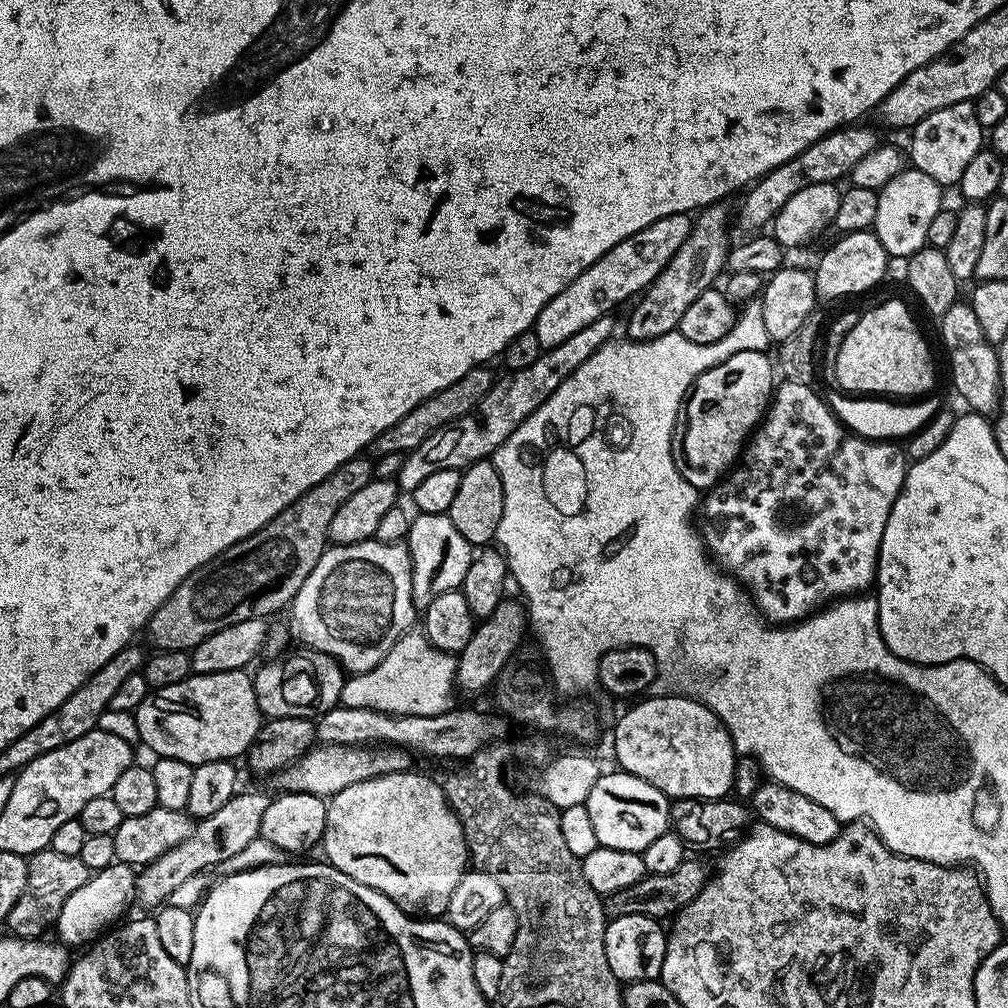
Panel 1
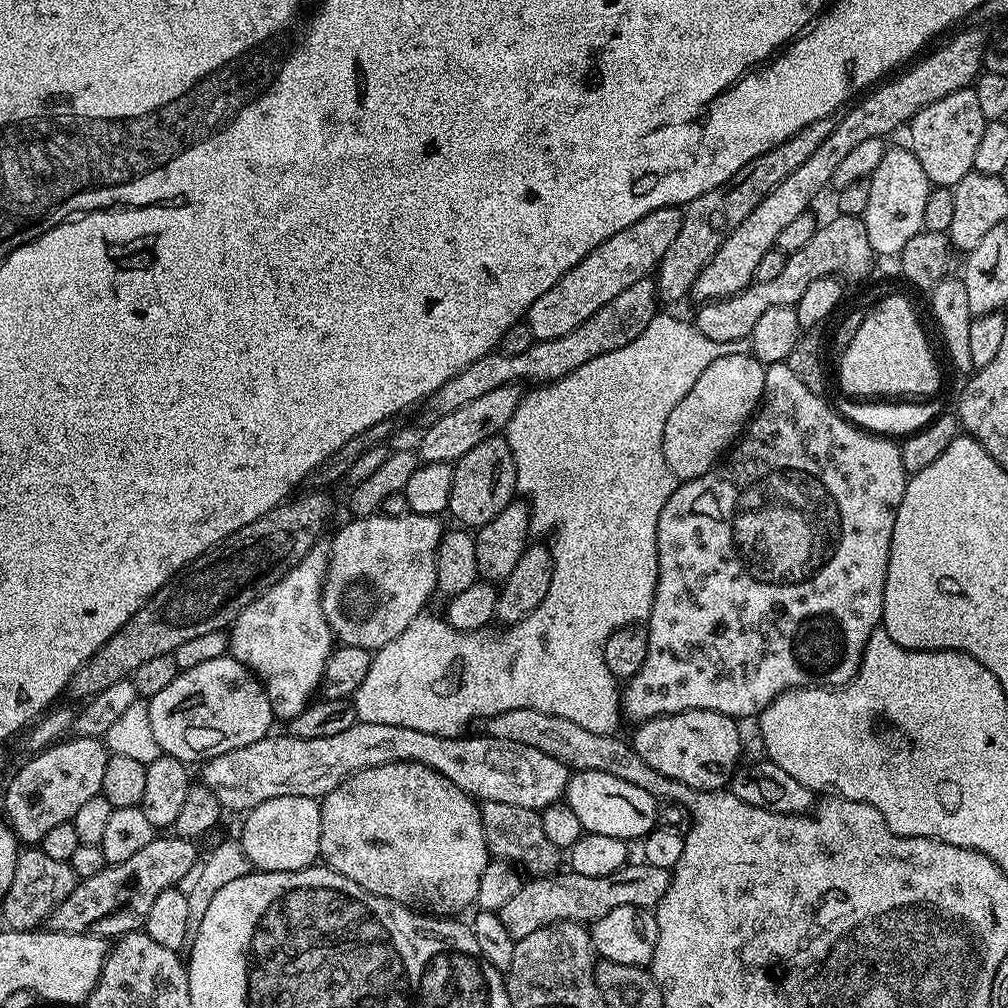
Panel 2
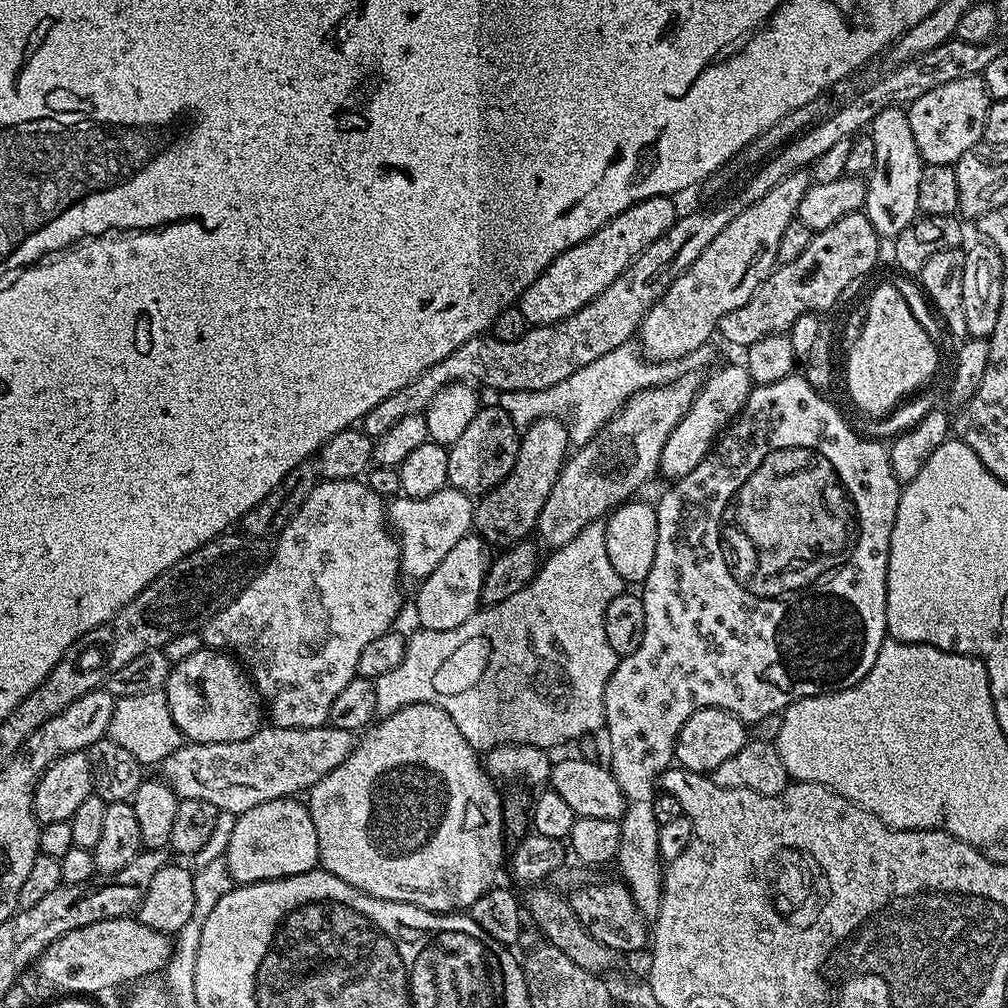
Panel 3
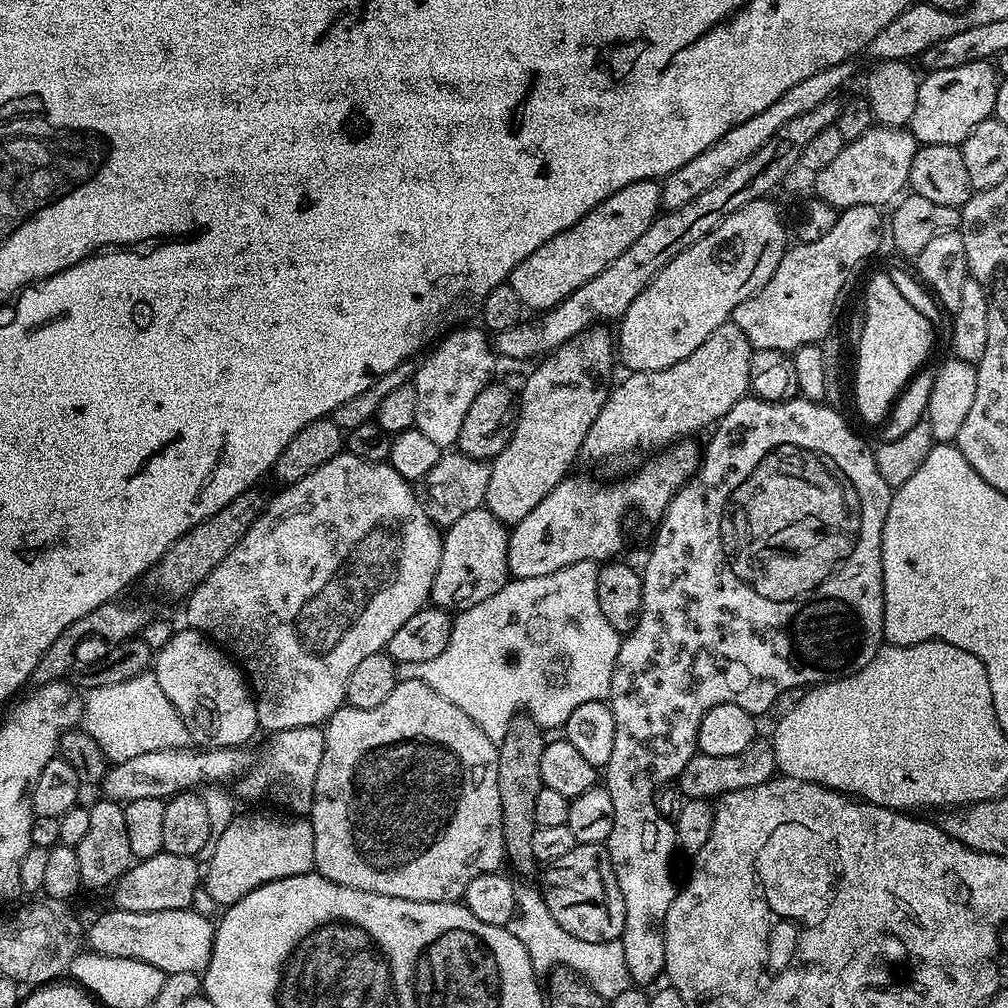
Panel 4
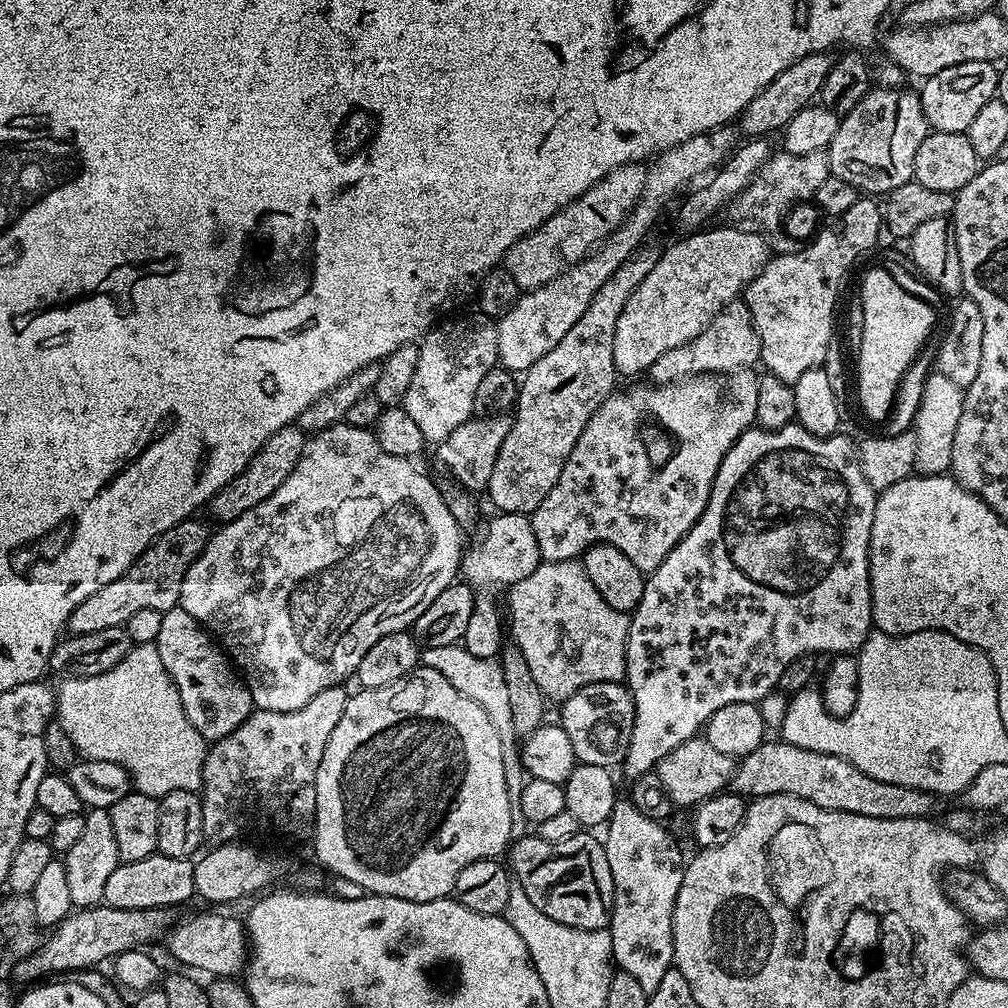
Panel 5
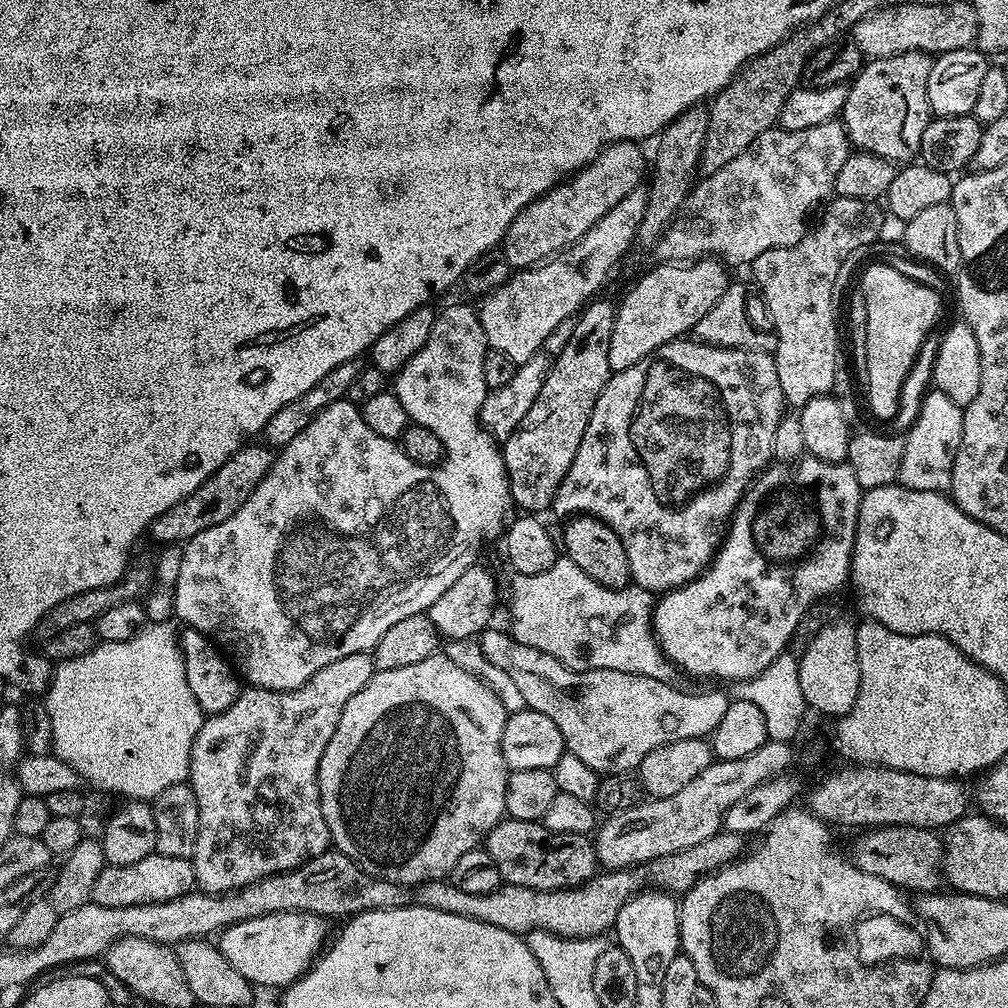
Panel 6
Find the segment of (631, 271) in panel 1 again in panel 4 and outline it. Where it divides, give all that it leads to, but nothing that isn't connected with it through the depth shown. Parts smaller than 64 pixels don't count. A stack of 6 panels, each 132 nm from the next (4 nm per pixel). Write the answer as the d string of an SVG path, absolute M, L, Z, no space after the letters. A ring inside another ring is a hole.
M643 180L622 186L622 190L610 194L606 202L594 206L590 214L570 226L570 230L562 230L562 234L550 238L550 242L542 242L530 258L523 260L509 274L506 283L518 293L518 298L522 298L525 309L532 311L533 308L533 313L543 314L574 294L574 290L586 286L590 278L602 274L622 250L630 250L661 212L660 184L657 181Z

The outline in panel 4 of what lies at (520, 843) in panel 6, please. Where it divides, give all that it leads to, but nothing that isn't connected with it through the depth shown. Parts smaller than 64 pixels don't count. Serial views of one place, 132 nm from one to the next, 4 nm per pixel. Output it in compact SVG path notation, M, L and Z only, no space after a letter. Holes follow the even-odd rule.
M576 844L570 854L551 861L544 872L542 895L554 922L582 942L619 940L626 922L622 890L618 890L612 859L604 844Z

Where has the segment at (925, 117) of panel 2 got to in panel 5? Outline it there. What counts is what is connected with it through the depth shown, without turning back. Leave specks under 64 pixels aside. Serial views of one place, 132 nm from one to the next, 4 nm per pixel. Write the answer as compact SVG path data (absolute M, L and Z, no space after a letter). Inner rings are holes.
M990 61L963 62L927 77L923 81L924 88L921 87L919 93L929 129L933 132L967 133L978 110L982 110L982 106L986 106L986 102L990 102L996 96L999 81L997 65Z

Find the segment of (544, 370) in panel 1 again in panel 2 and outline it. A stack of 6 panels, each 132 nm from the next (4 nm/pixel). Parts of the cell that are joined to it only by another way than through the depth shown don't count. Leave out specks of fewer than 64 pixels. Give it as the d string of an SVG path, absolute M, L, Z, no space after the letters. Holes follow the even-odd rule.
M519 383L498 386L498 390L489 390L487 394L482 394L482 398L474 398L474 402L466 402L466 406L458 406L458 410L438 418L438 422L427 425L423 429L424 437L420 440L420 448L418 447L419 459L425 464L452 464L460 460L462 454L466 454L466 450L474 450L478 442L503 433L510 418L514 418L514 410L518 410L520 405L520 388Z

